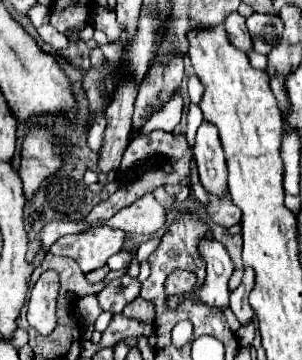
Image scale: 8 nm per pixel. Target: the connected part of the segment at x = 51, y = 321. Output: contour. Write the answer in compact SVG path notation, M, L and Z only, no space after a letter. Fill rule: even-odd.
M47 270L30 291L26 318L28 324L44 336L48 336L56 328L56 298L59 289L60 280L56 272Z

